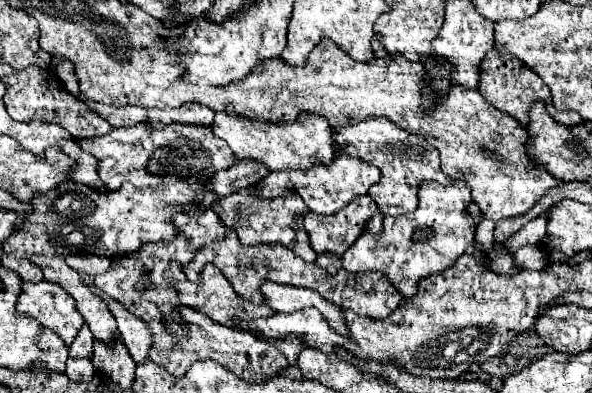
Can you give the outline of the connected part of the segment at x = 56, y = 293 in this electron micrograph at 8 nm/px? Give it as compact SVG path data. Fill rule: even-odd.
M46 280L38 284L24 282L16 310L36 318L42 326L56 332L66 344L72 344L84 324L76 310L74 298L68 296L58 284Z

